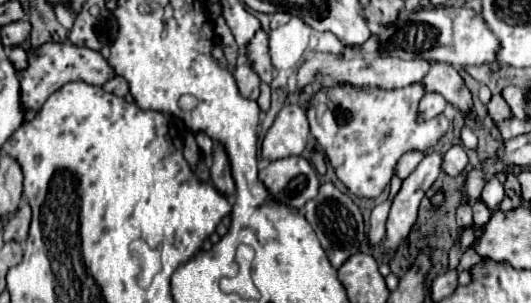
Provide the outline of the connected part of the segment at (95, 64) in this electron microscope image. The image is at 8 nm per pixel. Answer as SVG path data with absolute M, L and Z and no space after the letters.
M46 43L46 47L40 47L38 51L28 51L30 65L26 71L18 71L20 79L20 93L22 93L22 105L26 109L40 111L44 101L58 91L62 85L70 81L84 81L90 85L104 85L108 79L114 77L114 69L106 63L106 59L88 47L76 47L72 43Z

